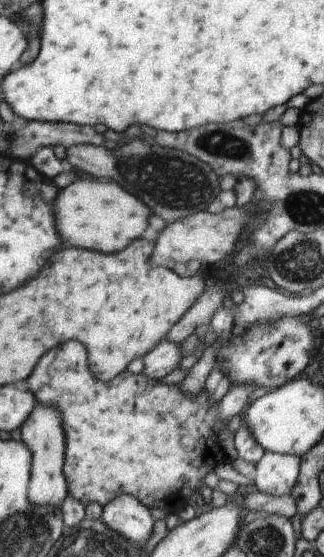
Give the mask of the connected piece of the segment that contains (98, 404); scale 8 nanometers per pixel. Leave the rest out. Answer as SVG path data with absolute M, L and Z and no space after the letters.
M66 341L64 345L44 353L25 383L37 403L52 405L62 413L66 433L64 477L70 495L84 506L92 502L104 506L119 495L132 495L150 510L167 508L171 511L176 505L182 505L190 493L203 492L204 477L220 463L229 461L219 432L227 429L235 433L244 422L242 414L222 421L220 403L212 403L205 388L198 396L190 397L181 392L180 383L168 385L128 370L116 379L102 383L92 377L92 371L88 371L86 349L80 341Z

